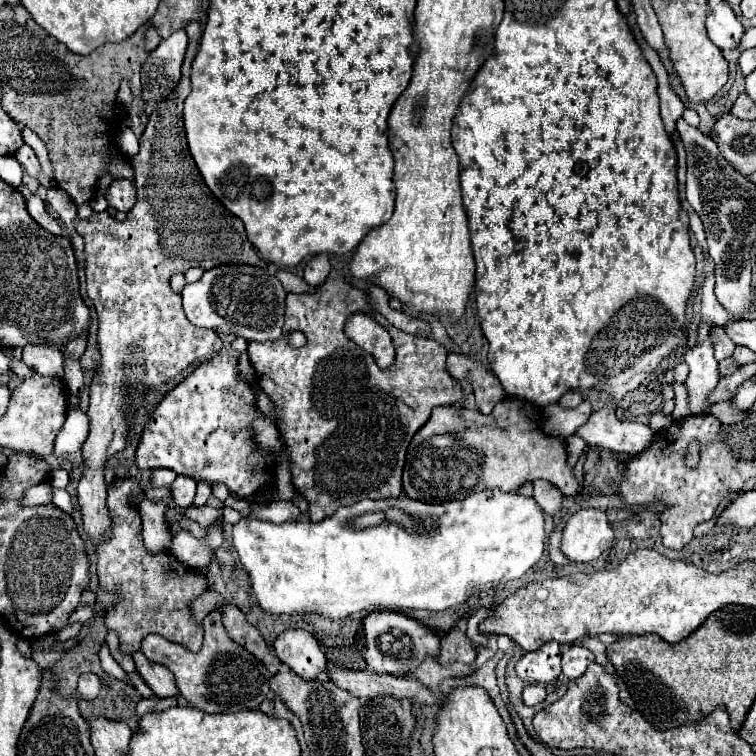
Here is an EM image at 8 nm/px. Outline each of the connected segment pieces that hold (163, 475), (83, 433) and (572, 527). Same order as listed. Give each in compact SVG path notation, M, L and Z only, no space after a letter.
M157 468L153 470L153 476L151 476L151 486L153 488L159 488L159 486L169 486L173 482L177 474L173 470L167 470L167 468Z
M71 410L61 432L57 434L55 440L55 454L59 456L67 456L71 452L81 450L85 438L89 434L89 418L83 410Z
M581 508L565 524L561 552L571 562L591 562L613 546L611 524L601 510Z

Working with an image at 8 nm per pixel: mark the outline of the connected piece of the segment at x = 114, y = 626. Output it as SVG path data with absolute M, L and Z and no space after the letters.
M133 478L109 484L107 510L111 516L111 528L109 540L97 544L97 574L99 586L113 592L117 600L105 616L105 626L119 634L121 650L127 654L139 650L147 634L159 634L197 652L203 642L203 628L191 620L189 602L209 588L207 578L179 564L169 552L149 554L145 550L141 538L141 516L131 506L131 488L139 484L141 482Z

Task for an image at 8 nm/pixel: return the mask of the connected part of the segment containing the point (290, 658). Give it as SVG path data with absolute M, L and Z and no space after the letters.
M285 630L273 642L275 654L281 662L285 662L297 676L301 678L317 678L319 672L327 670L327 658L319 646L319 642L307 630Z

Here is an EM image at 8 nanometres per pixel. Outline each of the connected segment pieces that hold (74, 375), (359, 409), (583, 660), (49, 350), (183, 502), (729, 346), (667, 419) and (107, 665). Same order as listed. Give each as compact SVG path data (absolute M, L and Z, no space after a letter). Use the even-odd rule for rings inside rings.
M65 358L65 382L71 394L81 394L83 392L83 372L79 366L79 360L75 358Z
M327 280L319 286L319 292L287 294L285 300L285 326L283 336L273 342L249 342L249 358L259 376L261 388L275 404L279 418L279 434L289 446L293 484L299 494L309 502L309 516L313 522L327 518L337 506L351 506L361 498L395 498L403 492L401 472L405 464L405 450L413 434L427 422L435 406L459 404L463 400L461 386L445 370L447 350L435 340L411 336L391 326L381 314L377 314L369 302L369 294L343 280ZM371 310L373 318L383 324L395 344L395 364L383 372L377 368L373 356L361 350L343 334L343 326L349 314ZM289 332L303 332L307 344L293 348L289 344Z
M571 644L571 646L567 646L567 650L563 652L563 660L561 660L561 664L563 664L563 674L565 674L569 680L575 680L575 678L579 678L579 676L587 670L587 666L589 666L593 660L595 660L595 656L593 656L587 648L583 648L583 646L579 646L579 644Z
M33 346L23 348L23 362L41 376L63 378L63 352L57 346Z
M177 476L175 482L169 486L173 502L175 502L179 508L191 506L191 502L193 502L193 498L195 498L195 486L197 486L197 482L191 480L189 476Z
M723 332L715 334L715 340L717 340L715 342L715 358L717 358L717 362L721 362L721 360L725 360L725 358L729 358L733 354L735 344L729 342L729 338L725 338Z
M655 412L653 416L651 416L651 420L649 420L649 426L657 432L657 430L661 430L661 428L667 428L667 426L671 426L671 424L675 424L675 418L673 416L667 416L667 414L663 414L663 412Z
M101 648L99 658L101 667L103 668L103 670L105 670L105 672L107 672L108 674L117 679L129 683L127 674L120 667L117 661L113 658L113 656L109 651L109 648Z

